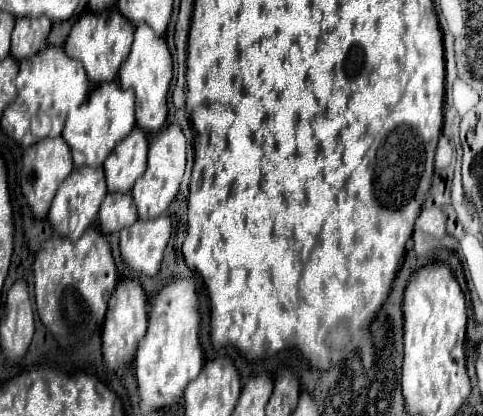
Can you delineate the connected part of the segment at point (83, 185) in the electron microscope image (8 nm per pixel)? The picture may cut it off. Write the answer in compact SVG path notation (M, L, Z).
M103 167L99 169L73 169L71 175L61 183L57 195L49 209L49 221L53 229L67 239L79 239L91 225L99 213L99 205L107 195L107 183L103 177Z

